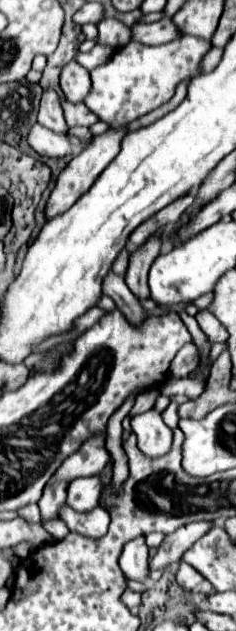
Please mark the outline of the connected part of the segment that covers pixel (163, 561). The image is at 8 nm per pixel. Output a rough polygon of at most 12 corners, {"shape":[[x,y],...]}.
{"shape":[[188,523],[166,535],[150,569],[176,563],[182,553],[198,541],[212,523]]}

